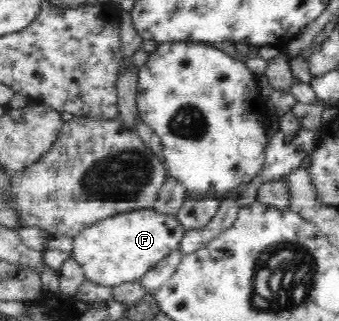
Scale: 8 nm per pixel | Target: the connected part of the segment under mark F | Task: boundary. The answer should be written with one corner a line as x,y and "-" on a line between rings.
153,209
134,211
102,220
82,230
73,239
71,257
82,268
86,280
99,286
116,287
138,282
169,253
179,249
183,237
182,226
174,216
161,215

